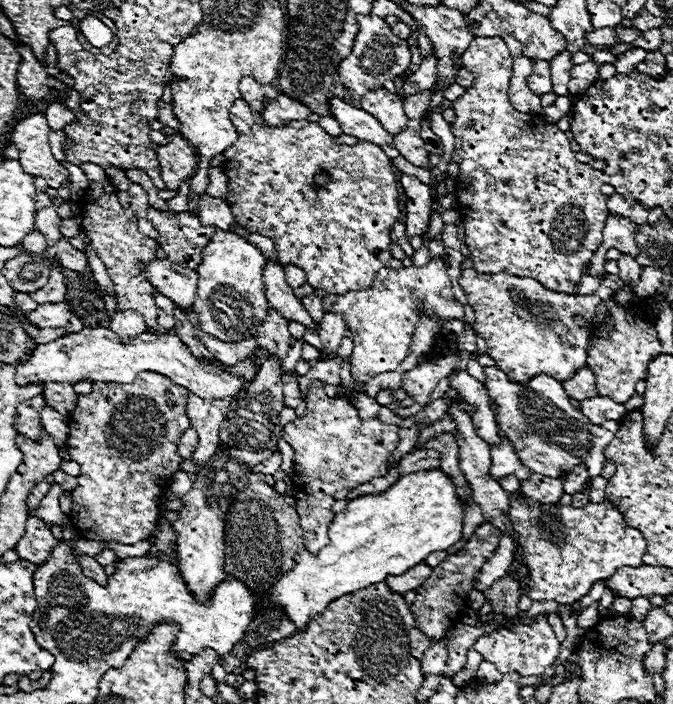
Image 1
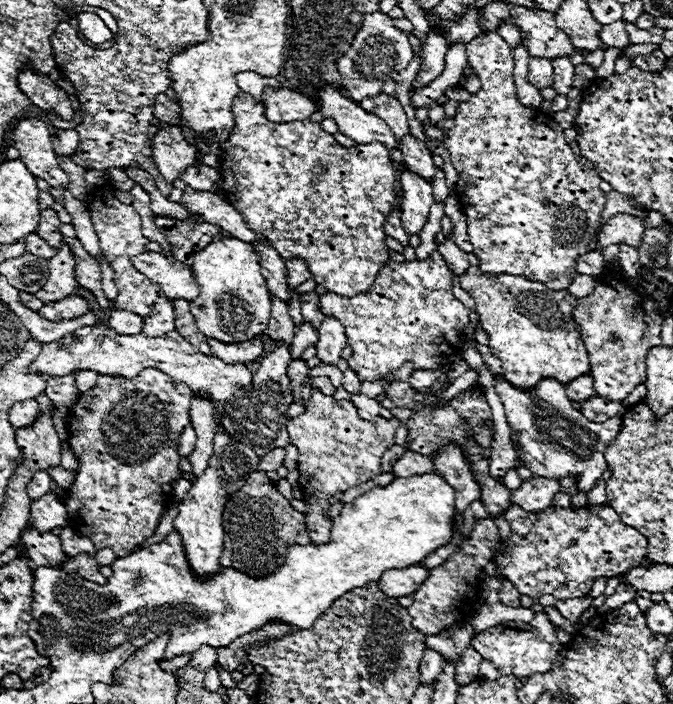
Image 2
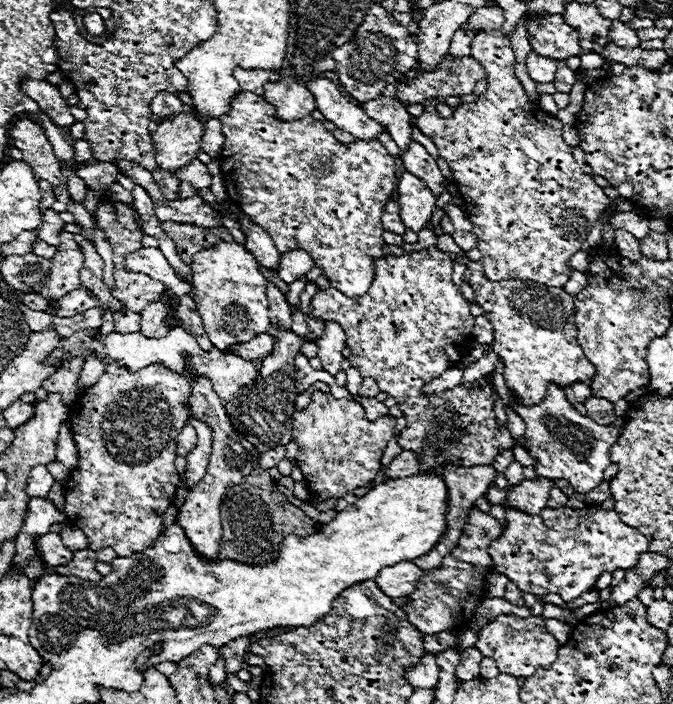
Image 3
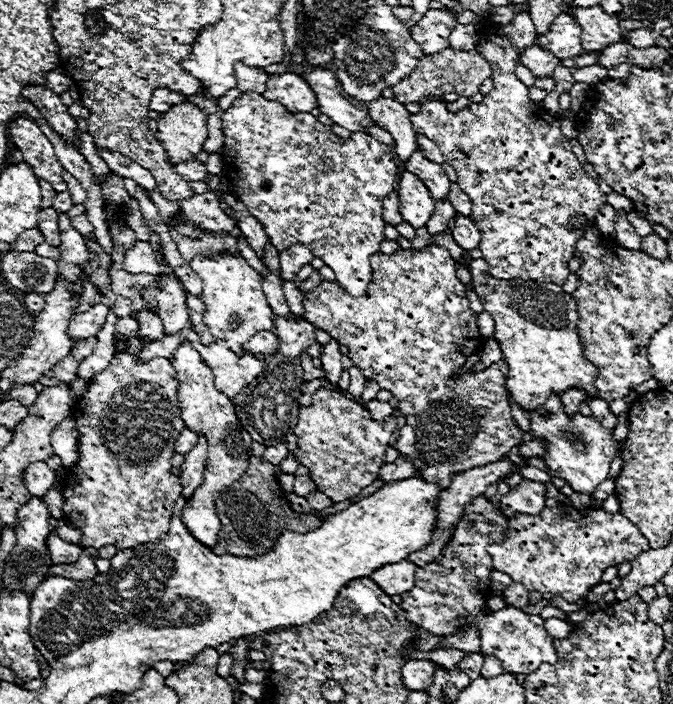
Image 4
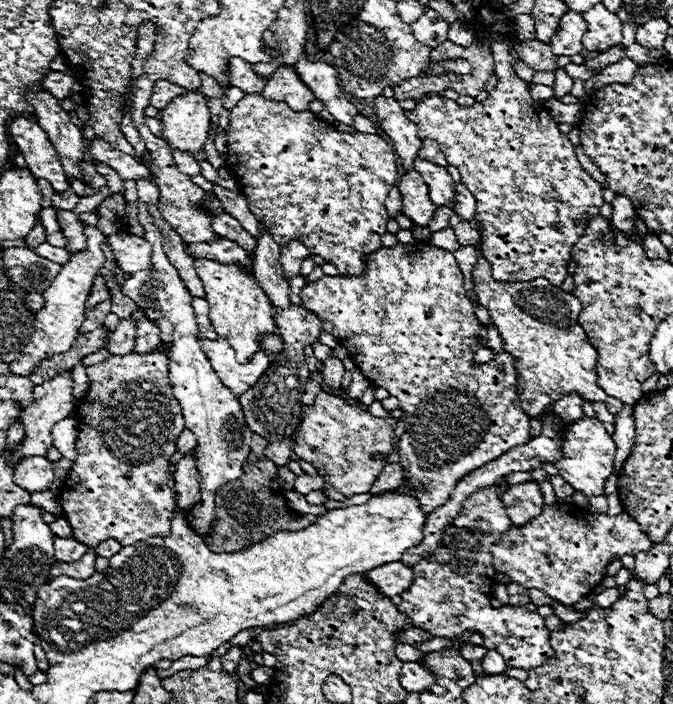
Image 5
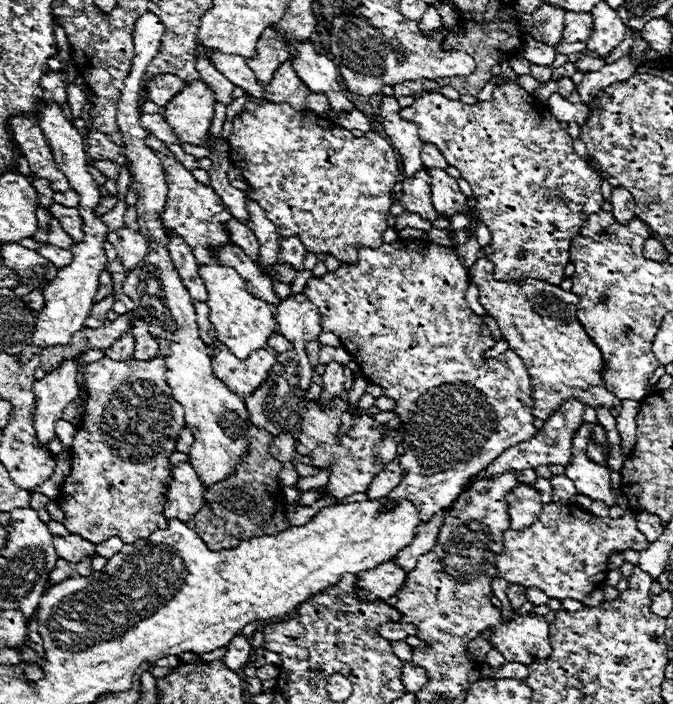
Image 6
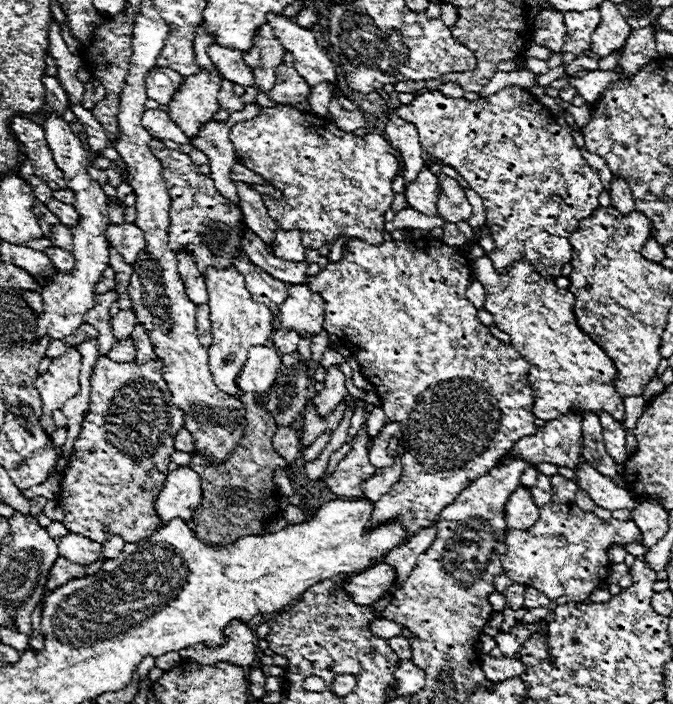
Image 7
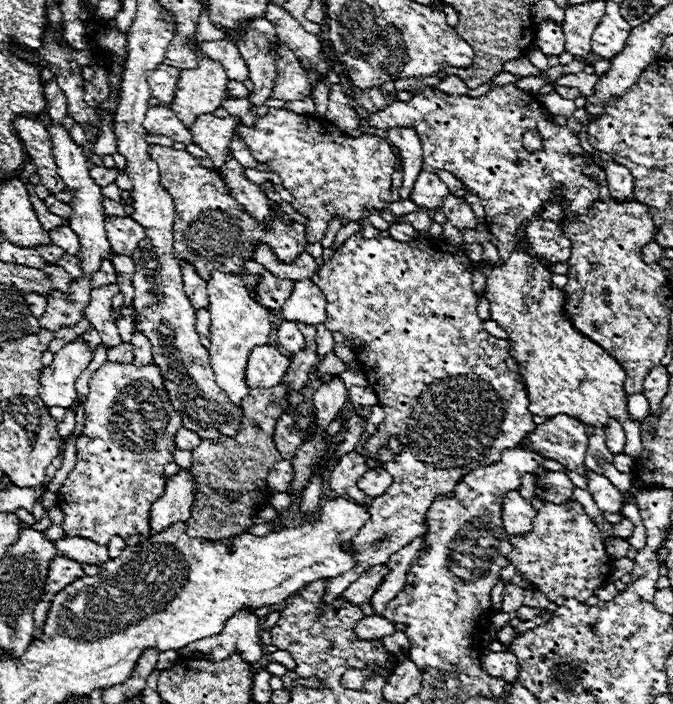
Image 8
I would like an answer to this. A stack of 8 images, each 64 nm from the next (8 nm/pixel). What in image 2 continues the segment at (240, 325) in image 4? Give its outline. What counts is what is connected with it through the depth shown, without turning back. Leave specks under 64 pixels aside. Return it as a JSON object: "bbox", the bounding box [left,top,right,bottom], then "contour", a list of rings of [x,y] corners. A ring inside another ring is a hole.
{"bbox":[190,236,272,344],"contour":[[[216,236],[196,254],[192,272],[196,272],[200,296],[190,302],[190,312],[204,336],[216,338],[224,344],[234,344],[256,338],[268,326],[272,300],[268,296],[266,280],[260,274],[260,256],[252,244],[232,236]]]}

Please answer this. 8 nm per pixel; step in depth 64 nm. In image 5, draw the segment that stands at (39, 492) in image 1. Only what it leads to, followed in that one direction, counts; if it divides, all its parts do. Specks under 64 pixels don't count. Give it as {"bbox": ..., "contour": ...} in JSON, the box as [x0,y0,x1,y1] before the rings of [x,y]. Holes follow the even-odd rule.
{"bbox":[16,456,52,494],"contour":[[[34,456],[28,460],[20,460],[16,464],[16,484],[20,484],[30,494],[48,490],[52,480],[52,462],[48,462],[44,456]]]}

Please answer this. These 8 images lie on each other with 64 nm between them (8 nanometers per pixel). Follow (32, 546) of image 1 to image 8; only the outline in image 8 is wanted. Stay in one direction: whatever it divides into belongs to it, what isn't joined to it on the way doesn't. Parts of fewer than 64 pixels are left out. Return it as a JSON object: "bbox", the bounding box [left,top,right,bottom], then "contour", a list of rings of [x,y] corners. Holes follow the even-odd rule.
{"bbox":[56,536,108,564],"contour":[[[64,536],[56,540],[56,550],[62,556],[68,556],[70,560],[76,560],[80,564],[104,564],[108,560],[108,548],[100,546],[88,538],[80,536]]]}

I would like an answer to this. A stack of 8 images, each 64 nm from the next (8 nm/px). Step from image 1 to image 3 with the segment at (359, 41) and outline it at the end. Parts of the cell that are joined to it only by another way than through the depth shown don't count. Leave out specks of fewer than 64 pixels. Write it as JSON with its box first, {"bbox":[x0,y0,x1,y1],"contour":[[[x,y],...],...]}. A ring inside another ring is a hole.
{"bbox":[334,4,418,102],"contour":[[[370,4],[366,10],[364,22],[356,28],[352,40],[348,40],[348,44],[336,50],[334,60],[336,60],[338,80],[342,88],[358,102],[364,102],[380,96],[382,90],[386,88],[384,82],[394,84],[396,76],[402,76],[406,70],[414,66],[414,62],[418,60],[418,46],[410,38],[408,30],[400,26],[388,10],[384,10],[380,4]],[[366,32],[372,32],[372,34],[380,32],[388,40],[366,40]]]}

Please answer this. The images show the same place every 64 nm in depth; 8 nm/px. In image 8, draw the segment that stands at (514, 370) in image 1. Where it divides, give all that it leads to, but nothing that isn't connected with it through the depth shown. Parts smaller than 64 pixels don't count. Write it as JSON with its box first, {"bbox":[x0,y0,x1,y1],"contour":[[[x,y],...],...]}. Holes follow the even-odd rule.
{"bbox":[480,250,640,458],"contour":[[[520,250],[512,252],[506,264],[498,268],[487,262],[480,265],[486,276],[492,320],[510,336],[512,356],[520,364],[528,390],[530,412],[544,418],[568,414],[592,426],[606,426],[610,418],[618,420],[626,432],[626,454],[632,458],[640,456],[640,422],[628,418],[628,394],[622,390],[626,374],[606,350],[572,326],[564,312],[568,294],[550,286],[552,274]]]}

